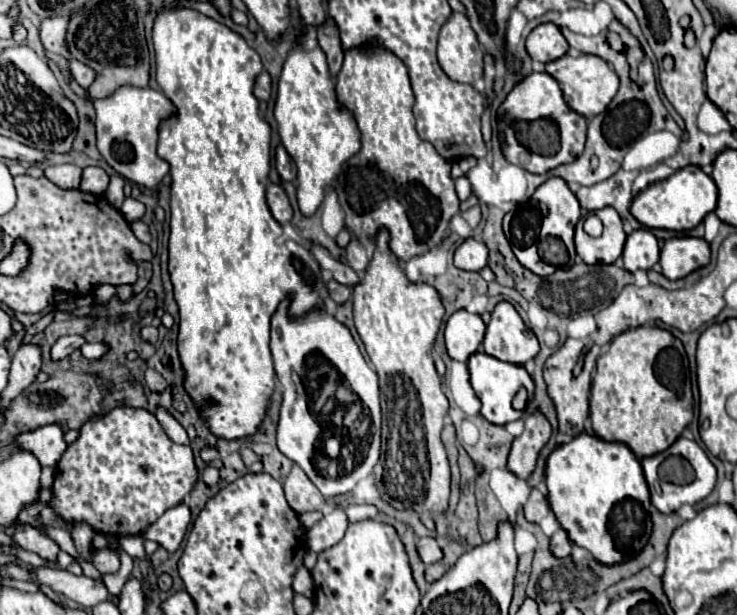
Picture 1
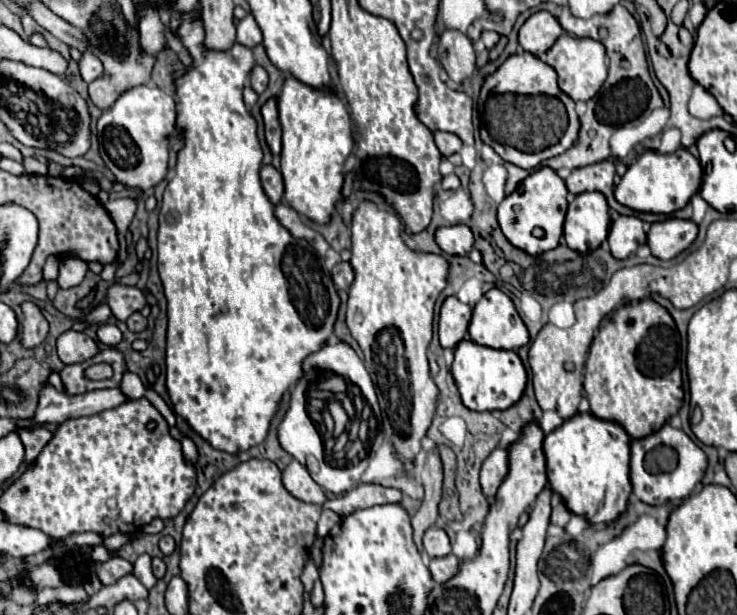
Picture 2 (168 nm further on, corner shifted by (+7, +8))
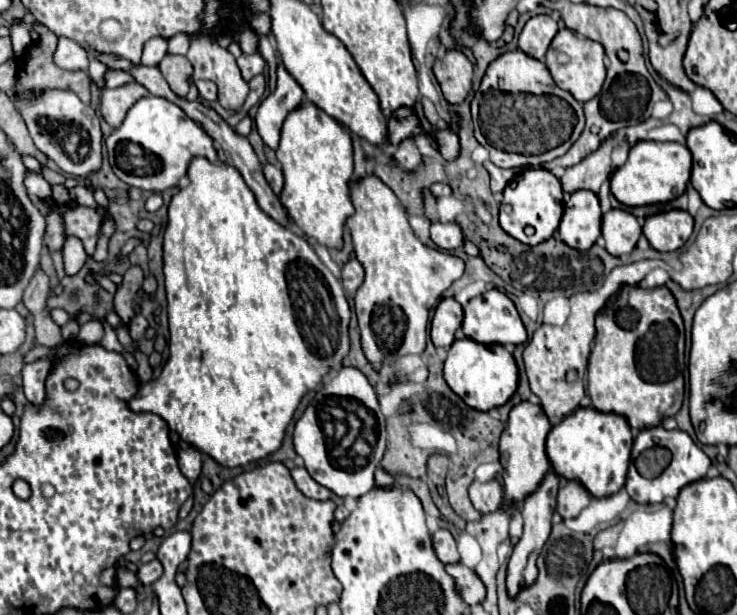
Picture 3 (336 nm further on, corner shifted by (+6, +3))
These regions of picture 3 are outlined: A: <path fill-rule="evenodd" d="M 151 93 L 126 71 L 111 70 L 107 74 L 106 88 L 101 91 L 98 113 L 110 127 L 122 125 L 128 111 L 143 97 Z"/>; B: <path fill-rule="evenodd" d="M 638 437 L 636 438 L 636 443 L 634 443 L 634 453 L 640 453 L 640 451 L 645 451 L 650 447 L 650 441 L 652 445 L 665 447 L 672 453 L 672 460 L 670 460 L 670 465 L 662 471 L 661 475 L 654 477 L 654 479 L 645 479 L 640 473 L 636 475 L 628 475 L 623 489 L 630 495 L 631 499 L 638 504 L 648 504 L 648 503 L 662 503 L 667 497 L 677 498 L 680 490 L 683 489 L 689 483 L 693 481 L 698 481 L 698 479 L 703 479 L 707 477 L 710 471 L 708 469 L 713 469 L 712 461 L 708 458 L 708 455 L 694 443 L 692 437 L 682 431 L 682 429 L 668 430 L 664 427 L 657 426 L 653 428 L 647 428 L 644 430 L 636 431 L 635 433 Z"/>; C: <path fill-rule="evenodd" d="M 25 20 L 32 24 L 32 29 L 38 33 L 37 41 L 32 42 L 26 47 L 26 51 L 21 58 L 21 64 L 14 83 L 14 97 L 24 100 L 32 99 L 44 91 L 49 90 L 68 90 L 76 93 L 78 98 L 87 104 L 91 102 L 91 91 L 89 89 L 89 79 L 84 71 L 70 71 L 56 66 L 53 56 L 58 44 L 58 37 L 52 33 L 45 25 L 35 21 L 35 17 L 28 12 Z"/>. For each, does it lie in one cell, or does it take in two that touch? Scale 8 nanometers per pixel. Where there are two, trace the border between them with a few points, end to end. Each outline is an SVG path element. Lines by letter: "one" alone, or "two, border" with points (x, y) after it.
A: two, border (134, 82), (120, 86), (106, 88)
B: one
C: one

